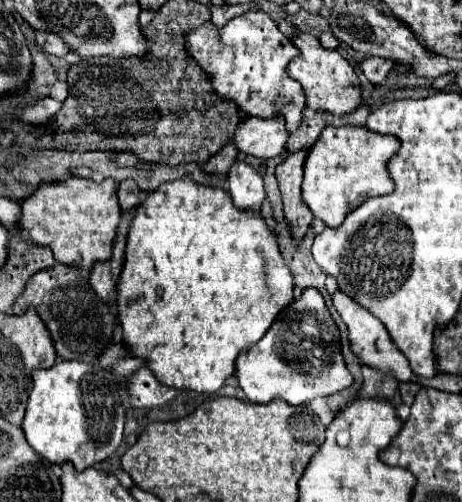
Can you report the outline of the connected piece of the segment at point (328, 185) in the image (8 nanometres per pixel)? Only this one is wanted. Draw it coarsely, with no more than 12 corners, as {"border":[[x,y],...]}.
{"border":[[328,126],[308,150],[302,200],[326,226],[394,182],[394,136]]}

